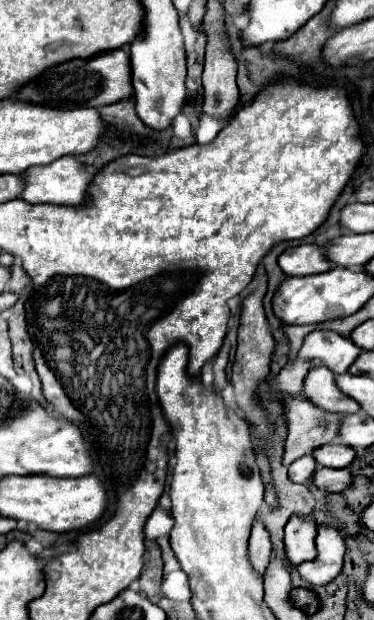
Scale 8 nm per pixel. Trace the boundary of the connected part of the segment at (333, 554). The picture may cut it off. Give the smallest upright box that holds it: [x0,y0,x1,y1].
[298,527,344,585]

